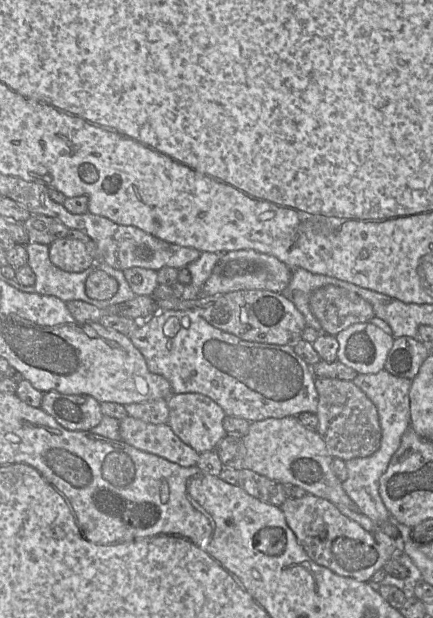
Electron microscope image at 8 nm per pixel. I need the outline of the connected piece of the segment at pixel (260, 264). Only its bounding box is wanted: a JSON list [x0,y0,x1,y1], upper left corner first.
[201,249,292,296]

